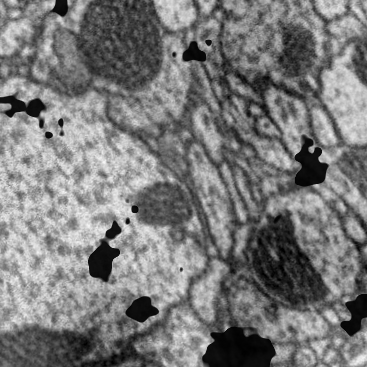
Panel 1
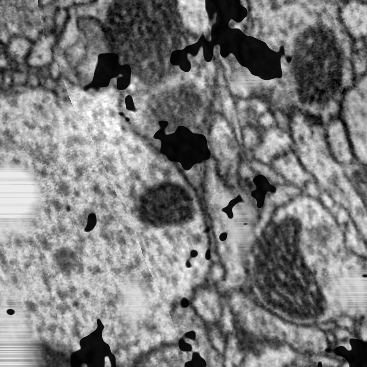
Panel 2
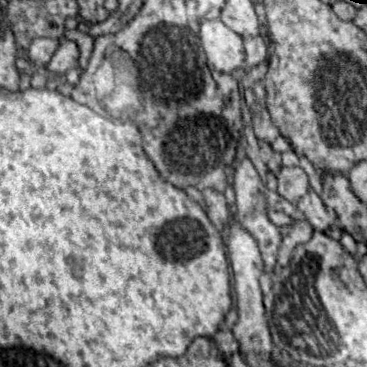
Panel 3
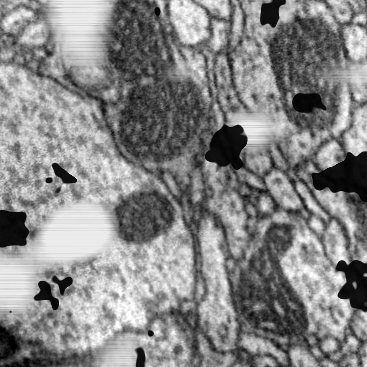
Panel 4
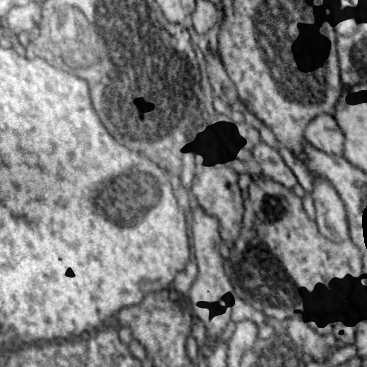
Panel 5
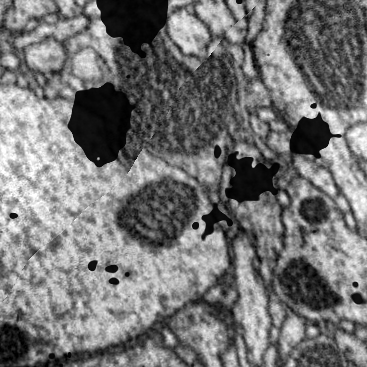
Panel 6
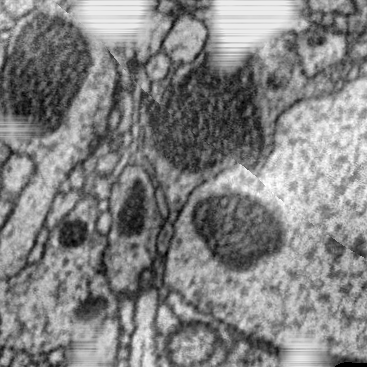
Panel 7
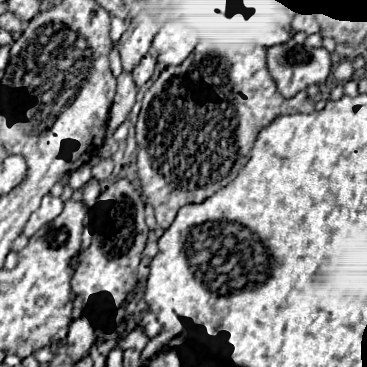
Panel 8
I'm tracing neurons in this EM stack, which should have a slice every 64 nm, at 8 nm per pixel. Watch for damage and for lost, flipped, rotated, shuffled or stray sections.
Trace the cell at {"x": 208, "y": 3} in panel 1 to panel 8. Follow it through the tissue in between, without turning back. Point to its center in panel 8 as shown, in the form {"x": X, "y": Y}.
{"x": 143, "y": 72}

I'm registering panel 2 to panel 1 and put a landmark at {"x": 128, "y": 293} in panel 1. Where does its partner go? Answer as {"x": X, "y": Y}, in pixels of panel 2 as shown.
{"x": 137, "y": 314}

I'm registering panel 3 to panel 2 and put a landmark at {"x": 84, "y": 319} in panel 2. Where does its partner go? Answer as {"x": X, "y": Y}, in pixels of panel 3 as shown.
{"x": 94, "y": 326}

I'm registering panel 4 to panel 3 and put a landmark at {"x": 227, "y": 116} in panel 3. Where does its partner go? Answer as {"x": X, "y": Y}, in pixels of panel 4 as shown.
{"x": 195, "y": 92}

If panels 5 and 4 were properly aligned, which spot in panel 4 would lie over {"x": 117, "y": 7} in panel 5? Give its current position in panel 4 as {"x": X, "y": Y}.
{"x": 132, "y": 28}

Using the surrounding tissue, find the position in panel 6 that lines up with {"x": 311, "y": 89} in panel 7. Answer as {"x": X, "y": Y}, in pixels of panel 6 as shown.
{"x": 65, "y": 93}

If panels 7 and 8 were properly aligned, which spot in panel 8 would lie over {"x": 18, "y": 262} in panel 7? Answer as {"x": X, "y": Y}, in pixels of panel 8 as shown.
{"x": 0, "y": 262}

